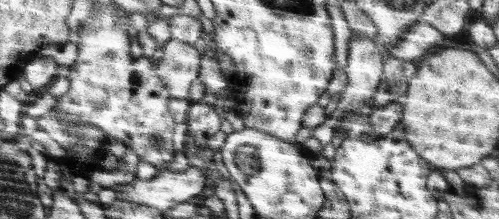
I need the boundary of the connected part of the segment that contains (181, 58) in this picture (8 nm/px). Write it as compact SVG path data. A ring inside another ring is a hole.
M171 38L161 46L164 56L156 70L173 98L189 99L191 82L198 78L200 54L193 45Z

